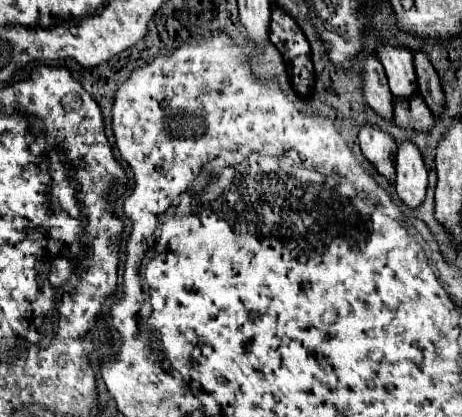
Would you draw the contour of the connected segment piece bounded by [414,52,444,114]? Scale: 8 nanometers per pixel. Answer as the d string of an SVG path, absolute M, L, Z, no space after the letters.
M414 52L414 68L416 68L416 80L418 80L420 94L424 94L424 100L428 102L430 110L434 114L440 114L444 106L444 94L440 88L438 74L424 52Z

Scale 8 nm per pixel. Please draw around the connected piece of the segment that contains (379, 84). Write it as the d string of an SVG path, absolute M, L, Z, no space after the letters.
M374 54L364 58L362 94L366 104L382 118L392 118L392 92L388 88L386 72Z

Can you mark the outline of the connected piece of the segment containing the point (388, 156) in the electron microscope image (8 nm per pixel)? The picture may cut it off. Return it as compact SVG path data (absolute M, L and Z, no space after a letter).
M362 124L358 134L360 150L366 160L370 160L380 174L384 174L390 182L394 182L396 170L394 170L394 158L396 158L396 140L382 132L376 124Z

